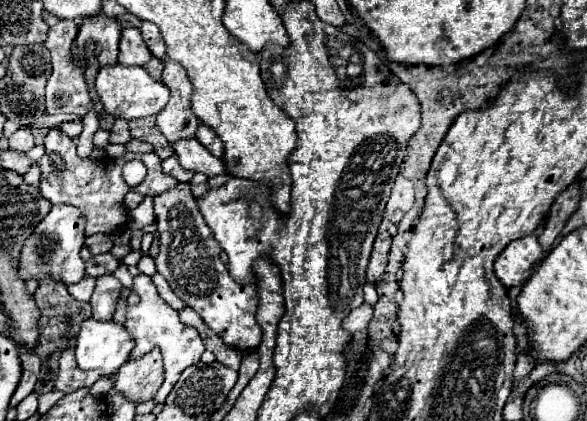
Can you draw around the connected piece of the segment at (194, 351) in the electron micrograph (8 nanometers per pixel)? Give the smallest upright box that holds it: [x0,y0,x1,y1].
[126,276,206,404]

